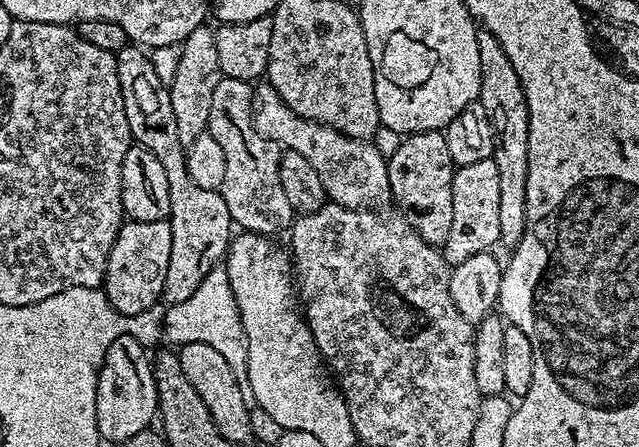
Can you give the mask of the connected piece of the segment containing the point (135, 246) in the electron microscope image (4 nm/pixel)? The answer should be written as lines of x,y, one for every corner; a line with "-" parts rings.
126,219
115,238
115,246
111,246
111,254
107,260
107,270
105,271
103,291
105,297
111,302
111,306
115,306
115,310
124,316
143,314
147,310
158,307
159,301
165,294
167,262
171,262
171,226
169,221
139,222

